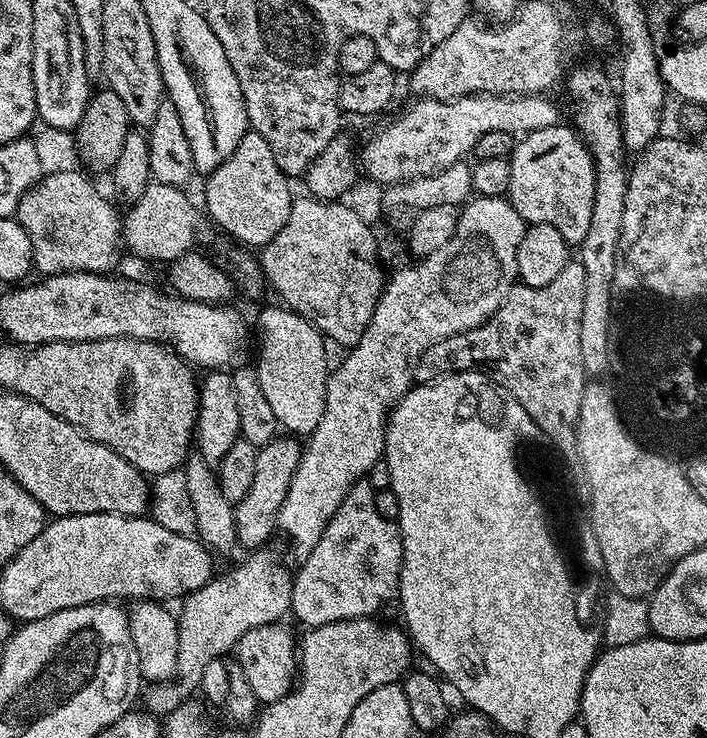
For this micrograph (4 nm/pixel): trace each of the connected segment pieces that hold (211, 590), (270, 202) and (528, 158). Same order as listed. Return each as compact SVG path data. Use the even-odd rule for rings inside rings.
M256 550L249 560L244 560L232 576L220 576L209 580L206 586L194 590L183 597L179 605L178 623L178 666L171 682L156 682L148 692L147 711L152 714L172 714L188 695L199 689L202 682L202 670L206 662L227 657L236 647L236 643L249 630L258 626L274 624L285 619L292 607L291 571L276 565L276 560L268 550Z
M249 130L242 138L242 142L234 146L234 154L230 154L230 158L222 162L222 166L207 173L205 180L208 181L204 184L203 207L206 209L207 219L211 223L213 220L226 235L233 236L238 243L249 244L253 250L259 250L270 242L270 238L278 234L278 230L282 230L282 226L286 226L286 218L290 218L294 193L288 185L291 184L290 178L280 169L278 162L274 162L274 150L270 150L270 145L266 143L266 138L262 138L262 134Z
M564 122L546 126L546 130L534 130L523 137L512 149L510 159L512 165L507 199L512 201L514 210L518 210L525 225L554 226L554 230L558 230L558 234L562 234L562 238L570 246L580 245L590 227L590 214L594 214L594 184L596 182L596 167L580 133L575 127Z

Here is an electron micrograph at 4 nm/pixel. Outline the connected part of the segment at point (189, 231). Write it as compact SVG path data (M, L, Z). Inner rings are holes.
M149 183L142 198L131 201L132 208L122 216L122 244L136 256L144 260L164 260L171 262L182 258L197 247L200 231L206 225L203 211L187 196L184 188L165 184Z

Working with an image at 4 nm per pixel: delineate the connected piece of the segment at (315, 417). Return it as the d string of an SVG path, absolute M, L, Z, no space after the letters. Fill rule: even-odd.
M268 306L258 316L256 340L260 342L260 354L256 369L259 382L266 402L273 408L277 423L291 435L309 436L325 413L330 371L327 343L312 321L286 306L278 306Z

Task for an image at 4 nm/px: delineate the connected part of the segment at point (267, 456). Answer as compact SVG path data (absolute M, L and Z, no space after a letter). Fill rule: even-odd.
M284 434L263 445L258 454L258 463L254 469L254 483L246 498L242 498L236 509L236 538L239 547L247 550L256 550L271 538L272 532L277 531L276 519L282 510L282 502L286 502L286 494L290 490L290 482L298 470L302 444L299 439Z

